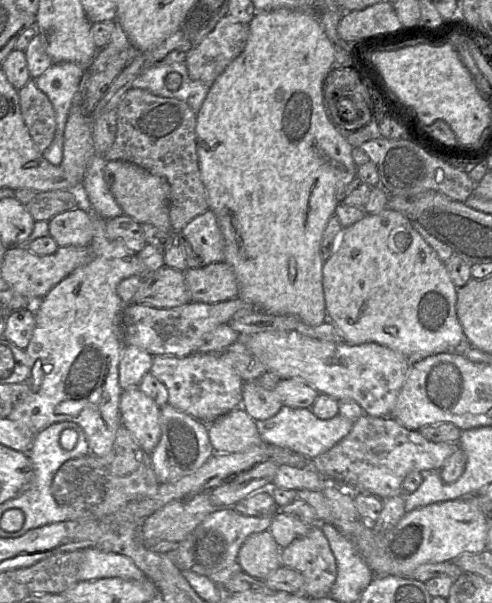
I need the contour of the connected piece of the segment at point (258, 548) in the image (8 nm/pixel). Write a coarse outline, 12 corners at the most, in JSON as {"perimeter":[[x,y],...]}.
{"perimeter":[[267,530],[242,543],[236,562],[263,580],[281,566]]}

